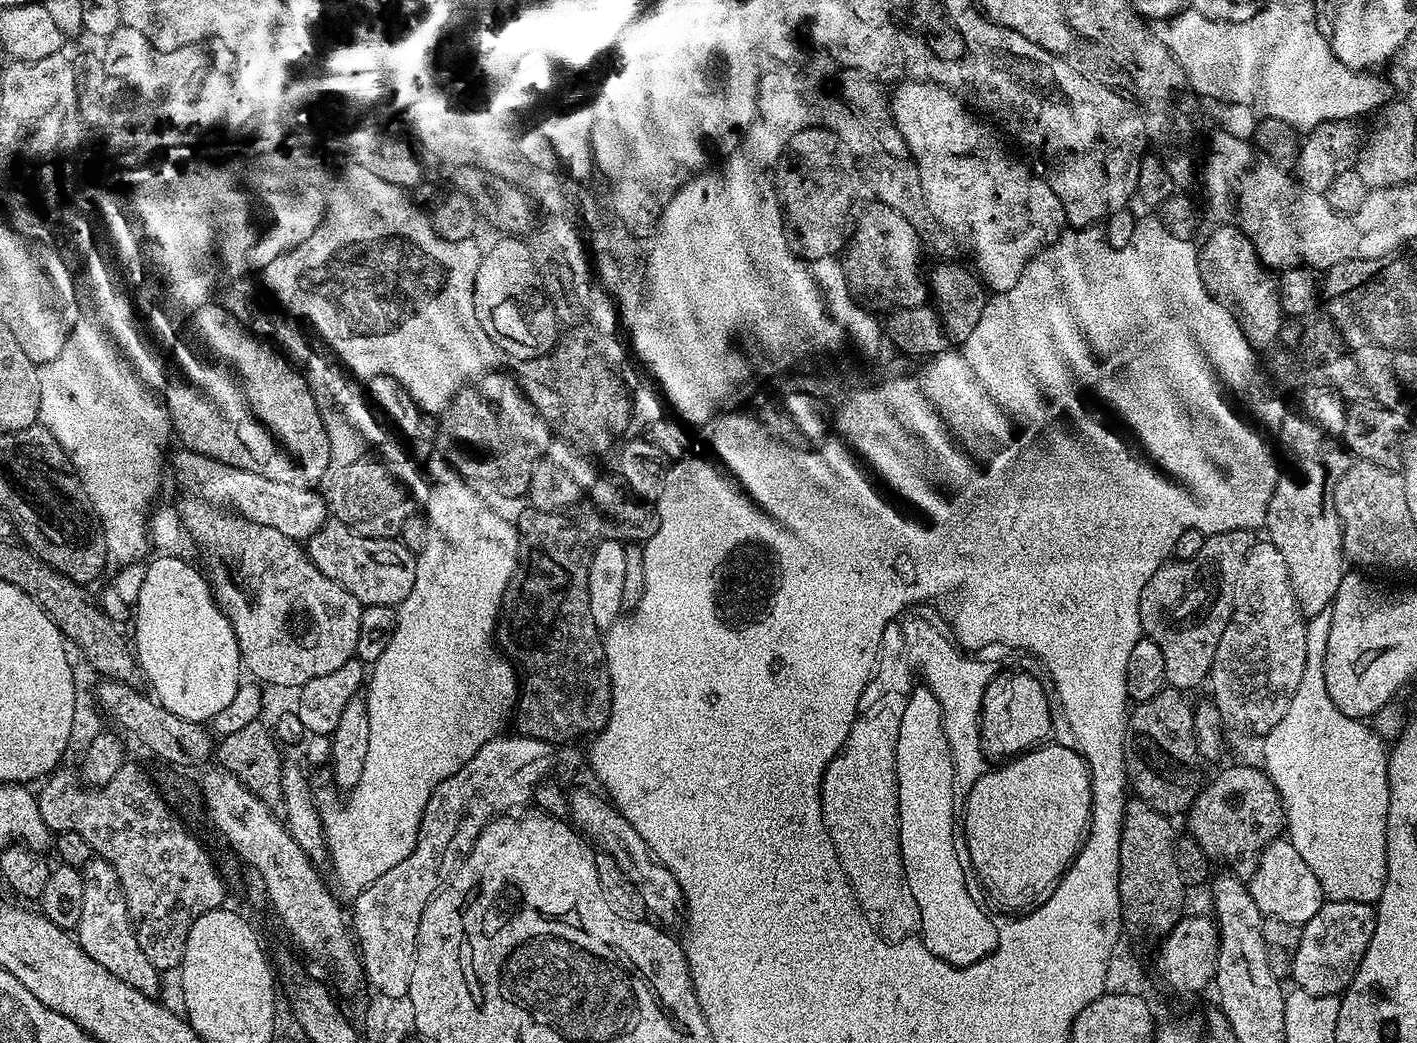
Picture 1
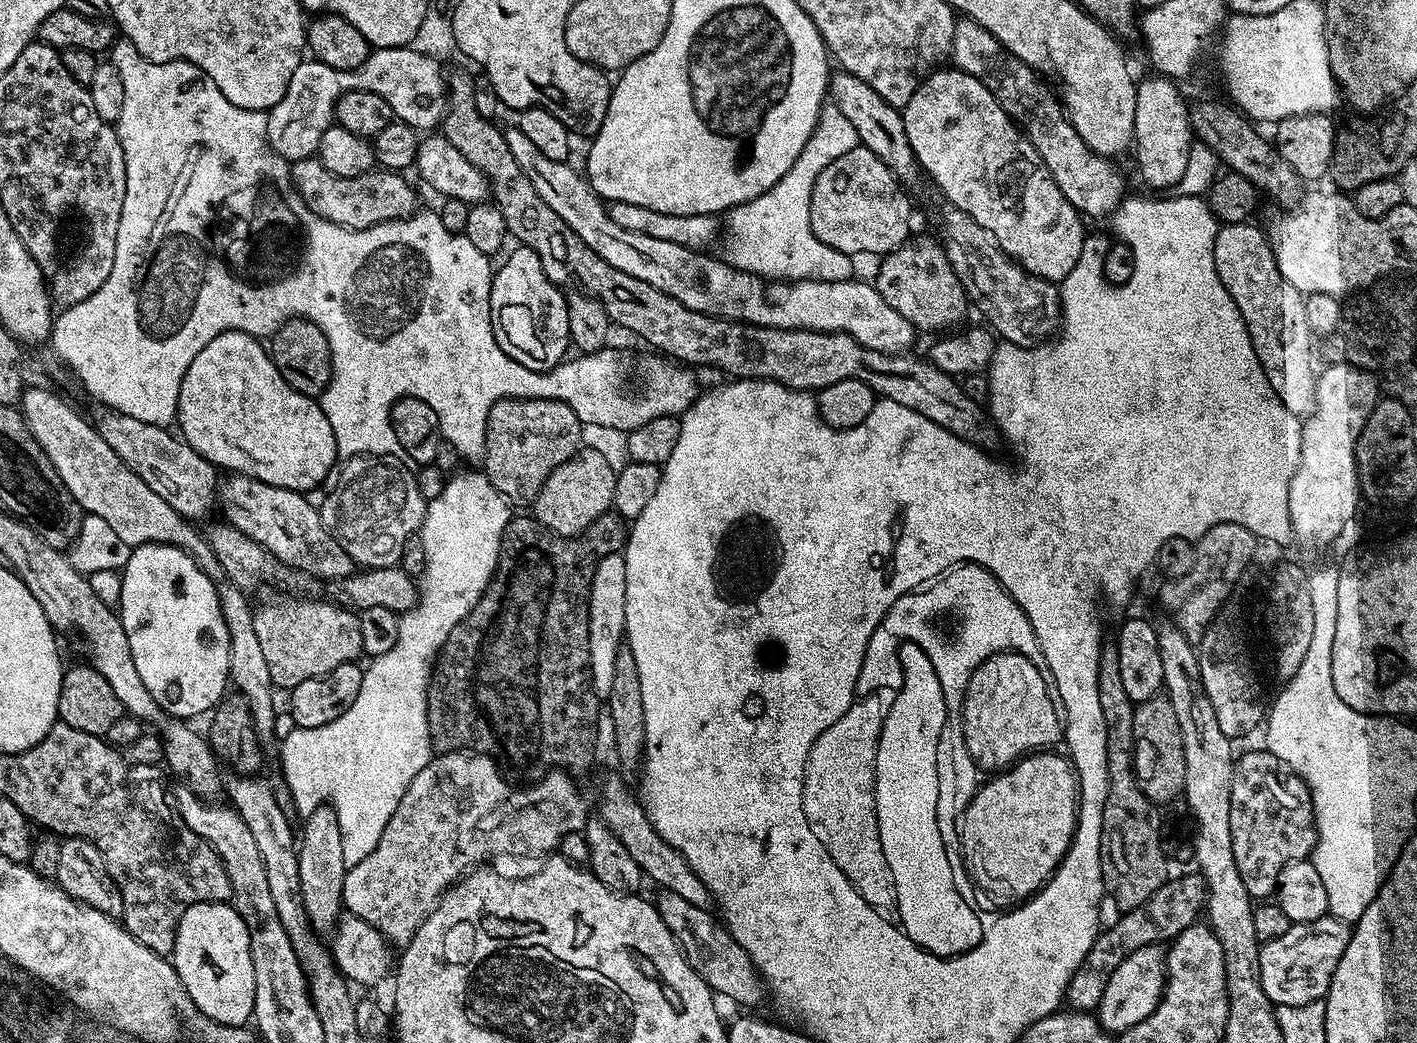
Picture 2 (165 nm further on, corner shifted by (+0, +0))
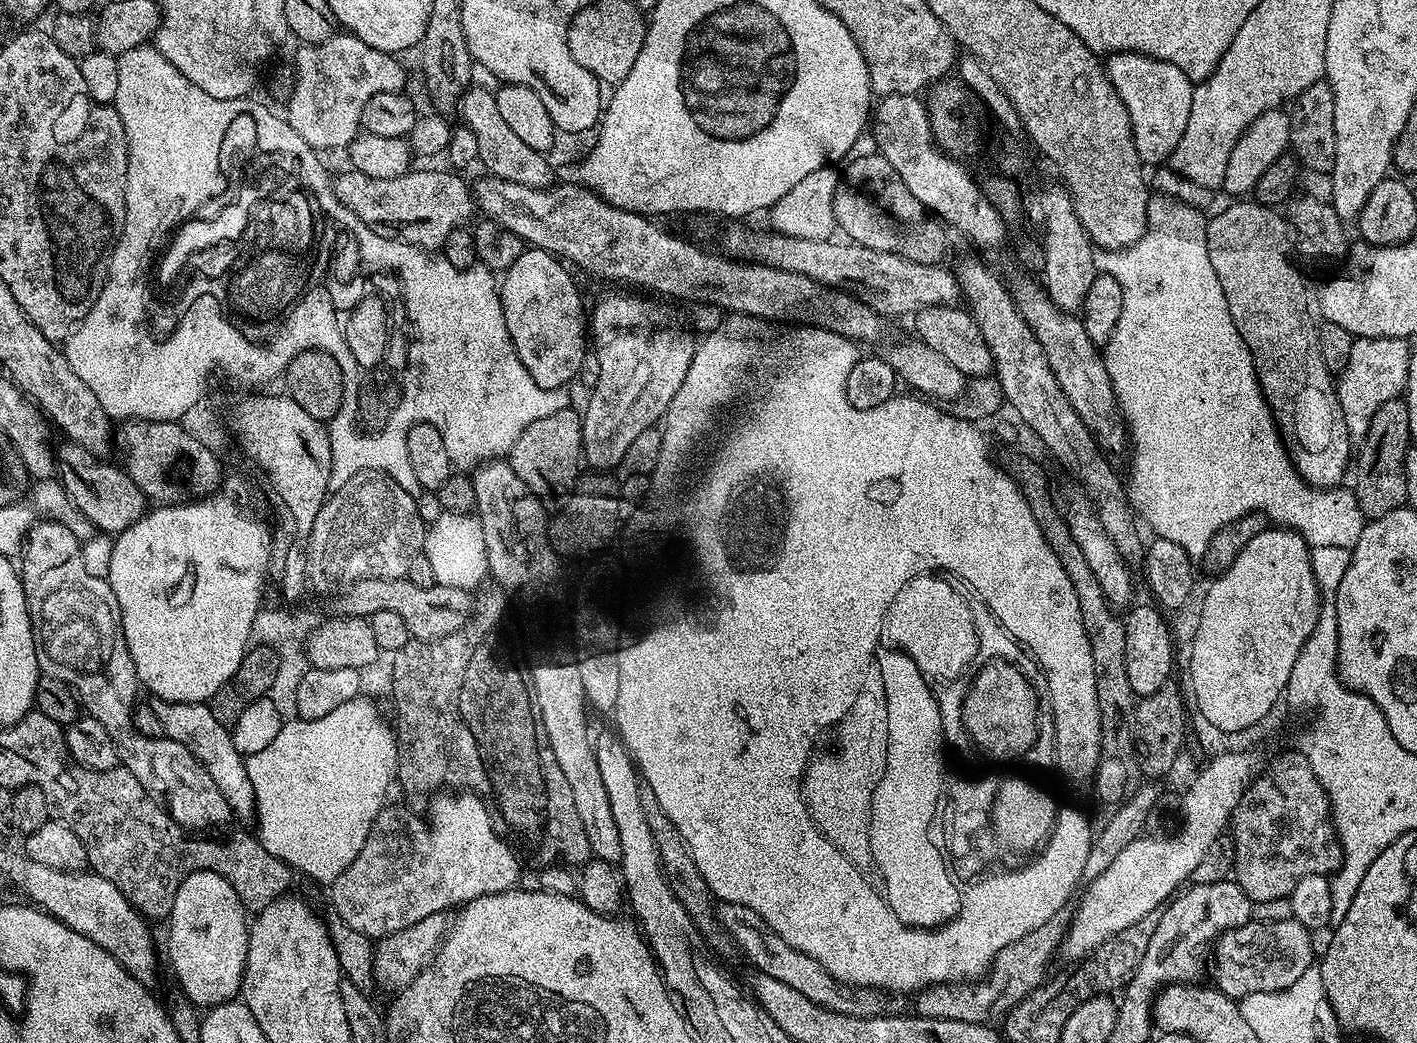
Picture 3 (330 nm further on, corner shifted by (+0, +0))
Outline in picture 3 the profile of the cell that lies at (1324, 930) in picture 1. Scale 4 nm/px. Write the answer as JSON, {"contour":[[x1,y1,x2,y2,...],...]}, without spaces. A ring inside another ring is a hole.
{"contour":[[1251,919,1248,923,1224,932,1215,941,1216,965,1212,968,1215,987,1225,995,1239,998,1250,994,1277,992,1294,986,1308,968,1313,967,1318,948,1312,945,1313,933,1297,920,1266,922]]}

